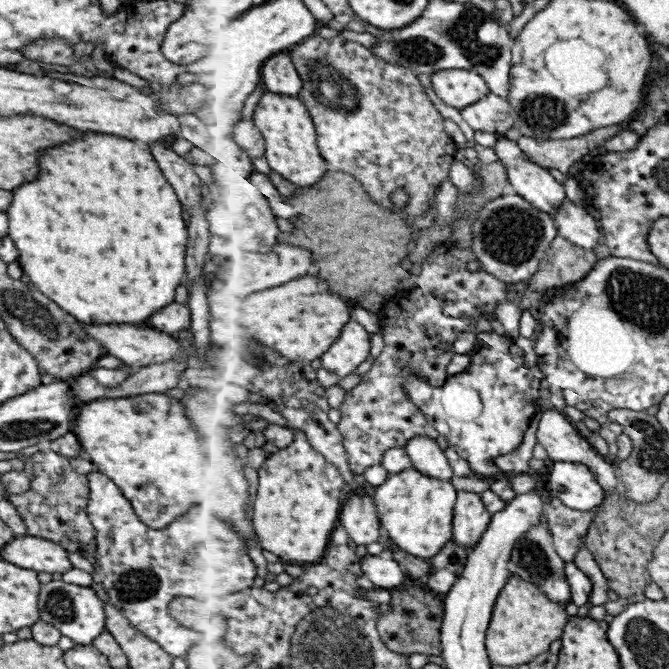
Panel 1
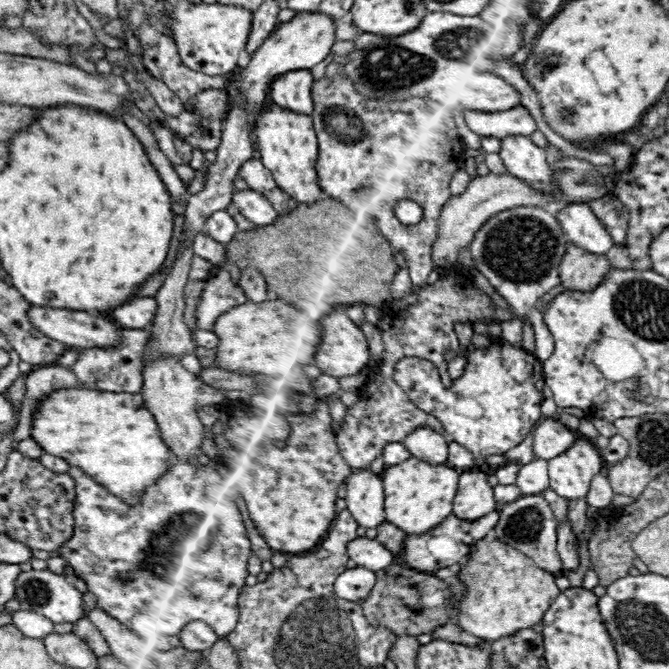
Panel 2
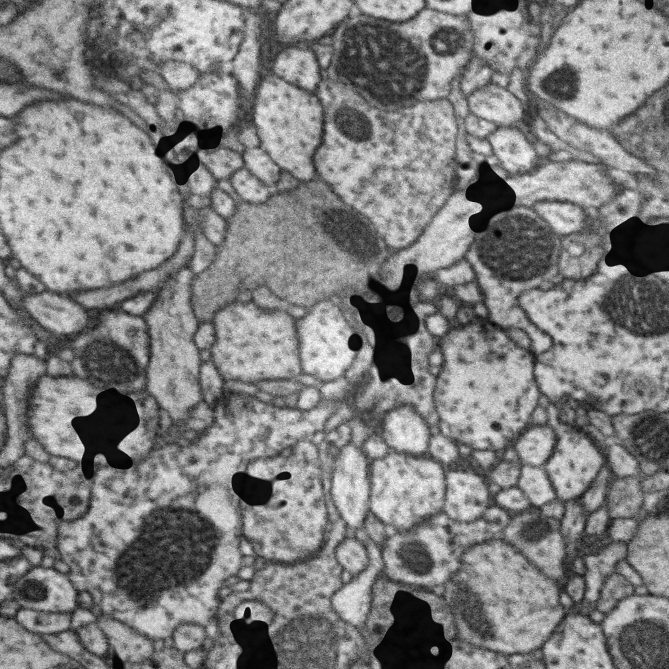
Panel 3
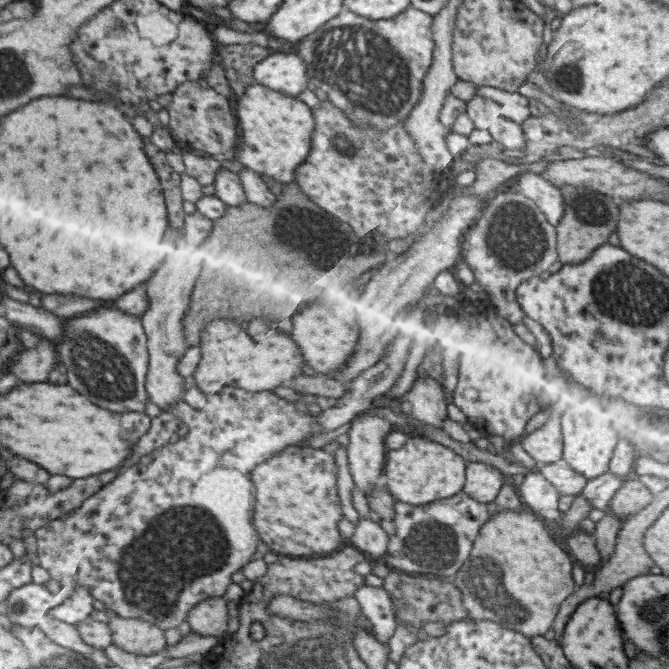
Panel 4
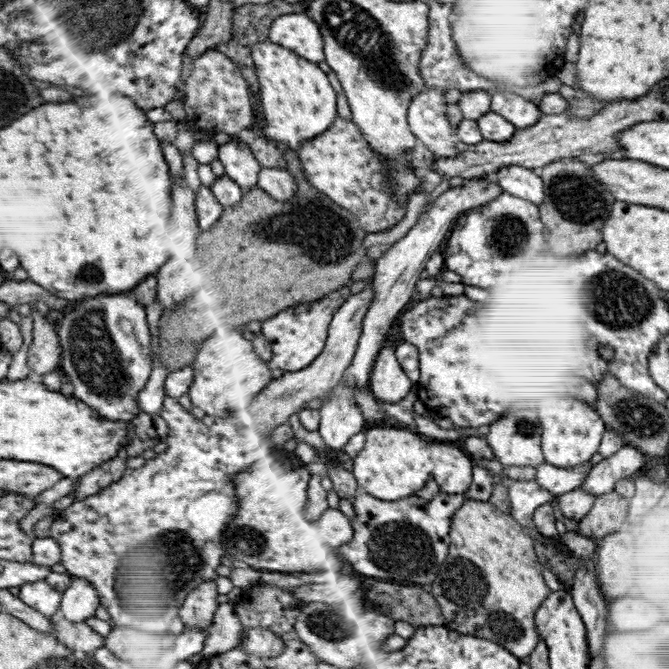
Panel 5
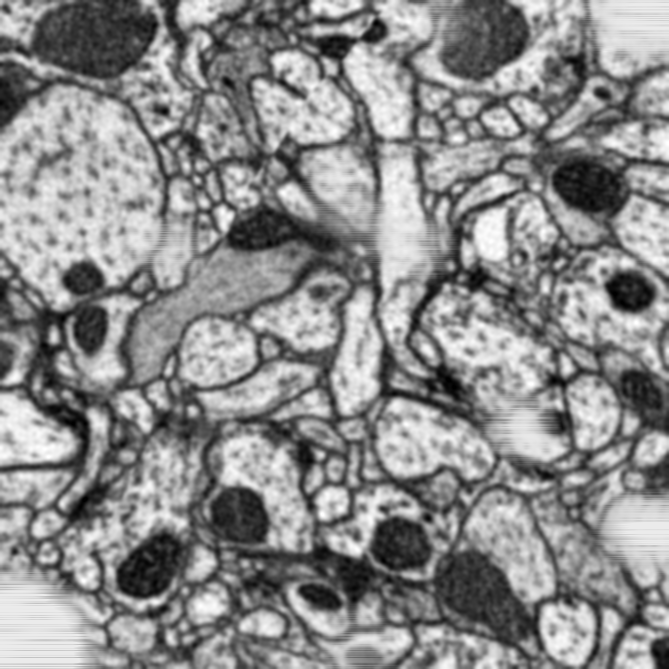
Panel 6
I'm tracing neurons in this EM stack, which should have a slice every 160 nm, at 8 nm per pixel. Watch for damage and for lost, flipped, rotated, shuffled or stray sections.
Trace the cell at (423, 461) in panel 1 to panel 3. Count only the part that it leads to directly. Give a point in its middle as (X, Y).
(404, 432)

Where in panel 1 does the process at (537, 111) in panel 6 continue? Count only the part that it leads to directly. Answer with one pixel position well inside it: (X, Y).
(457, 88)

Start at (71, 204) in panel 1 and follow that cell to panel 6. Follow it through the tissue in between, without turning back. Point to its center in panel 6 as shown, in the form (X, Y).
(77, 193)

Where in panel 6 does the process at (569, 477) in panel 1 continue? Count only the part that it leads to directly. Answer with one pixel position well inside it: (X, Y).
(594, 412)

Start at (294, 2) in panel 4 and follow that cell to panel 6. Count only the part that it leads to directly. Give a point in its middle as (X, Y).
(334, 1)

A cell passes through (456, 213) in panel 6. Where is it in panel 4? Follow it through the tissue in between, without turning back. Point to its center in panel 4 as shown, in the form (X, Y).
(156, 537)

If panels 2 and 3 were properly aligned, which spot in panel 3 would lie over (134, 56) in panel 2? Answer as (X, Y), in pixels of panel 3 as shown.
(132, 59)

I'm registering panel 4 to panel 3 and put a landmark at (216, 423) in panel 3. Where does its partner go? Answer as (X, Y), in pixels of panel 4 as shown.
(223, 420)

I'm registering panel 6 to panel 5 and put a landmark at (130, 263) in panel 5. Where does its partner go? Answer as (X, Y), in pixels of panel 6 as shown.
(122, 272)

